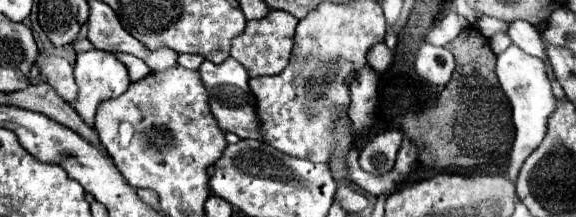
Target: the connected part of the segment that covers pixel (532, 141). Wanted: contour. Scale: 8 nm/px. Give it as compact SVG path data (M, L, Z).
M511 44L505 52L497 56L497 78L501 82L503 92L507 94L513 106L513 124L515 124L515 142L507 164L507 178L511 182L517 180L517 174L525 162L525 158L541 144L547 132L547 116L555 110L555 96L551 92L551 82L547 78L547 70L543 60L523 52L519 46Z

